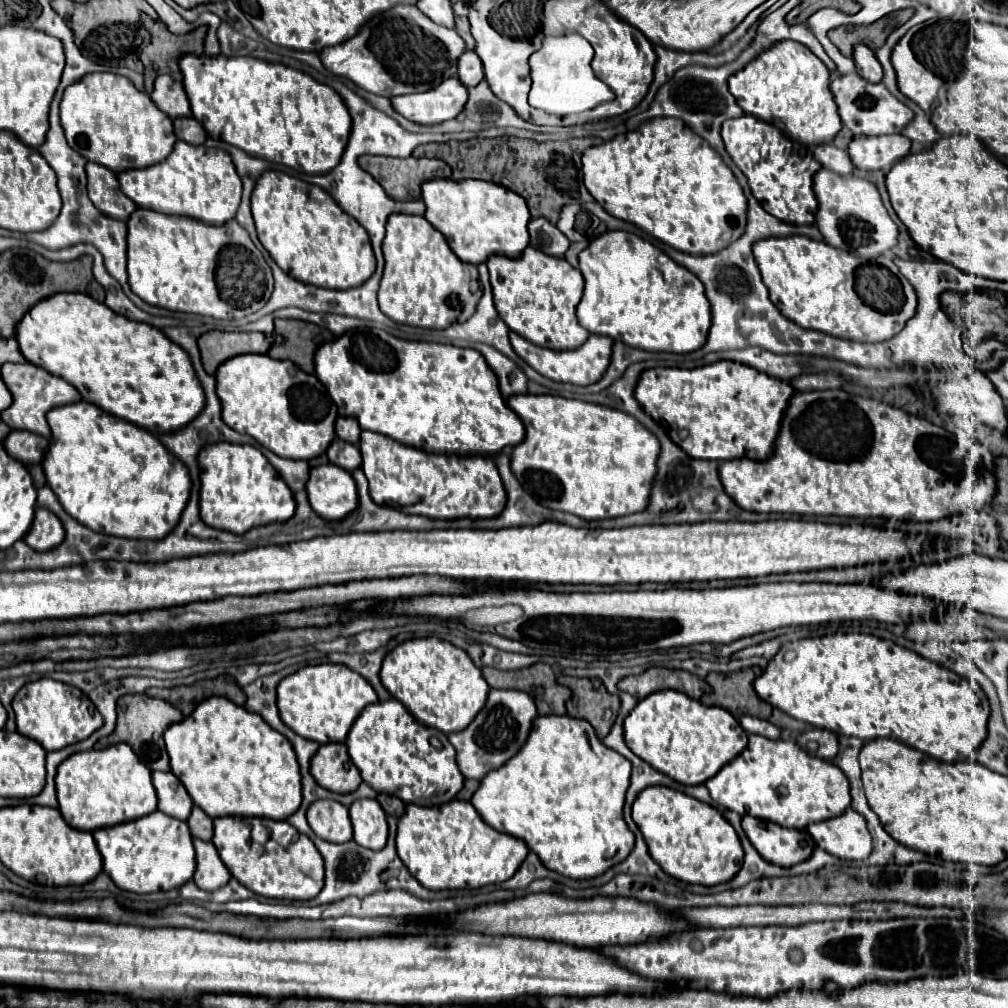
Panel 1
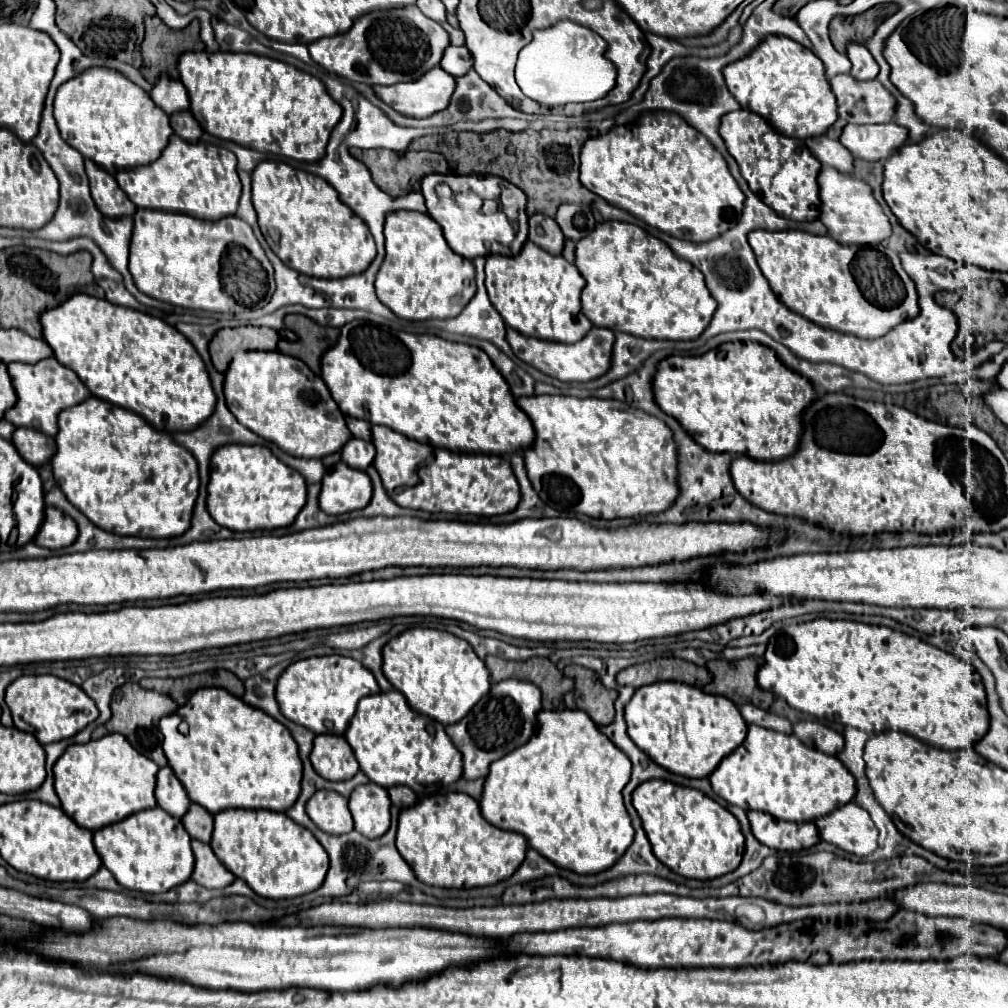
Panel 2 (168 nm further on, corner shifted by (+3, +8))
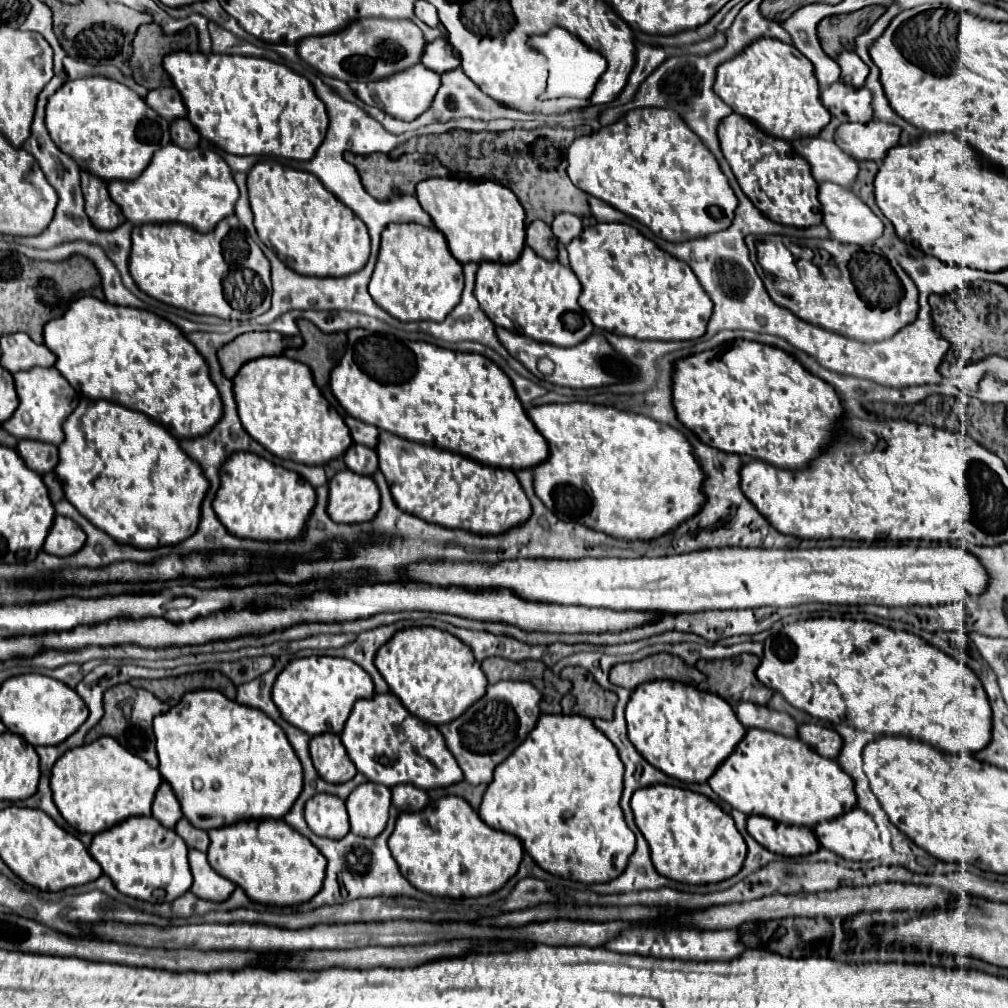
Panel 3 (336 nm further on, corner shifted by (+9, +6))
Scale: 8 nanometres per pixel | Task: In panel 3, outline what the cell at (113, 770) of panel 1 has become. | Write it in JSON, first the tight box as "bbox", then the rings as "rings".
{"bbox":[51,737,161,833],"rings":[[[113,737],[69,749],[51,769],[51,791],[63,819],[79,833],[101,833],[133,815],[151,815],[151,803],[161,783],[157,769],[123,749]]]}

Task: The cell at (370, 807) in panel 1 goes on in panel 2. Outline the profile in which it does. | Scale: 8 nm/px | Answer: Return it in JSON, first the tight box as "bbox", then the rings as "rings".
{"bbox":[349,783,389,839],"rings":[[[377,783],[359,785],[349,797],[349,811],[353,815],[355,829],[369,839],[377,839],[389,829],[389,807],[389,793]]]}

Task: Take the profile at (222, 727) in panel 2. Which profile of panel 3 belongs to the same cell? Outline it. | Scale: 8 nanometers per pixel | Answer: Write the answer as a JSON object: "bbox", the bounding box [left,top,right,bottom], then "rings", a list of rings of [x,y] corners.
{"bbox":[153,689,303,831],"rings":[[[201,689],[185,693],[185,697],[175,707],[155,717],[153,731],[157,737],[159,773],[171,785],[175,797],[181,803],[183,815],[197,829],[209,831],[251,817],[281,819],[301,793],[303,769],[283,729],[265,713],[239,705],[219,691]]]}

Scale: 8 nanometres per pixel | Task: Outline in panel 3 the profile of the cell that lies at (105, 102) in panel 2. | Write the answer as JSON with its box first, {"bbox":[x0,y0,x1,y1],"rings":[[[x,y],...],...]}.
{"bbox":[45,75,169,181],"rings":[[[99,75],[61,85],[49,97],[45,123],[53,143],[73,157],[83,171],[103,181],[137,179],[153,153],[169,143],[169,123],[163,117],[129,87]]]}

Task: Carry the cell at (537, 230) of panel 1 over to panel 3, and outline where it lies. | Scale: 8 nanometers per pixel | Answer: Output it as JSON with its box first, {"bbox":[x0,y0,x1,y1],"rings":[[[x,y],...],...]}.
{"bbox":[527,221,557,259],"rings":[[[533,221],[527,227],[527,245],[543,259],[557,259],[557,239],[545,221]]]}

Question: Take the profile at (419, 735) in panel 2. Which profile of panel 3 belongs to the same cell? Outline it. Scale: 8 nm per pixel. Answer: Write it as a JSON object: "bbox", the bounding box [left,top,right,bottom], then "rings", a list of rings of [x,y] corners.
{"bbox":[341,693,463,791],"rings":[[[393,693],[359,699],[345,723],[341,741],[357,771],[371,783],[385,787],[409,783],[427,791],[449,787],[463,779],[455,757],[449,753],[445,739],[441,737],[441,731],[435,725],[413,717]]]}

